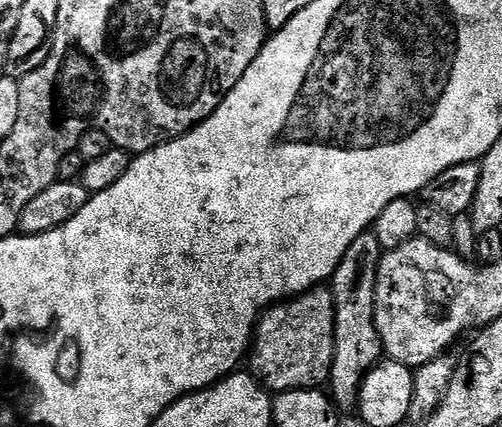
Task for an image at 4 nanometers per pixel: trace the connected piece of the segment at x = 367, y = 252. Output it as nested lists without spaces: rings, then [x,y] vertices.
[[[372,230],[359,234],[359,238],[347,246],[347,254],[343,254],[343,262],[339,262],[331,281],[335,310],[335,350],[327,388],[334,405],[341,410],[358,403],[365,375],[383,356],[379,330],[375,326],[375,286],[382,255],[379,238],[375,238]]]

